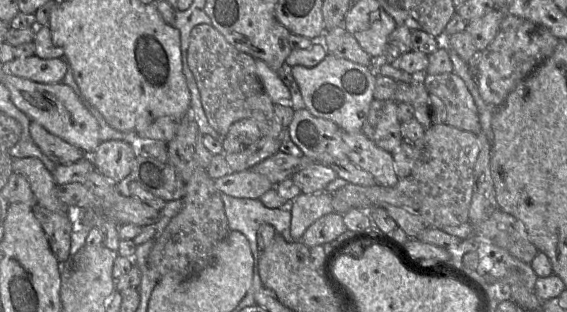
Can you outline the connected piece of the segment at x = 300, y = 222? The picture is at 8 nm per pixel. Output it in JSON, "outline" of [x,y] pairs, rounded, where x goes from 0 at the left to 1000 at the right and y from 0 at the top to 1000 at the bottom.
{"outline":[[[575,612],[529,622],[508,660],[513,683],[511,753],[531,769],[541,731],[571,689],[589,679],[586,625]]]}

